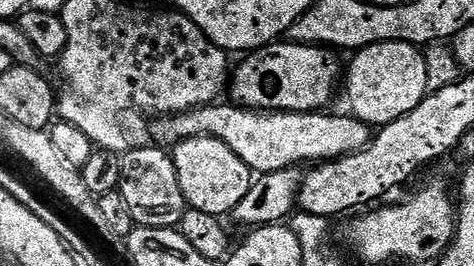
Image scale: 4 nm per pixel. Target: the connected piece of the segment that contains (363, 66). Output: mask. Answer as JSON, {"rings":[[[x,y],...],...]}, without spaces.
{"rings":[[[383,42],[360,49],[347,64],[349,104],[352,115],[370,126],[384,126],[403,118],[427,93],[427,62],[416,44]]]}

